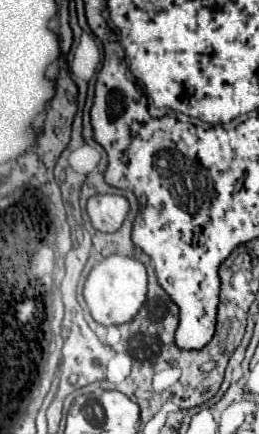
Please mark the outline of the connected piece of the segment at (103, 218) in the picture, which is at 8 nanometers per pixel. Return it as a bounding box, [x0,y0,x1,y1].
[87,195,129,233]

